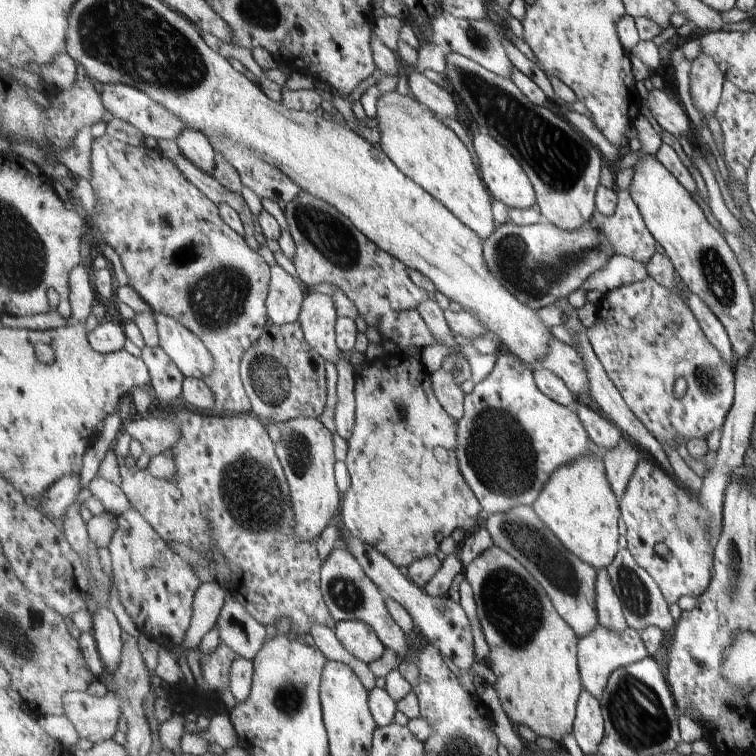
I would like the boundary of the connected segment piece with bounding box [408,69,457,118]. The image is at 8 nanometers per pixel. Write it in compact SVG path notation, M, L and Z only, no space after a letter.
M414 69L408 72L408 77L411 92L426 107L438 116L456 118L457 106L450 92Z

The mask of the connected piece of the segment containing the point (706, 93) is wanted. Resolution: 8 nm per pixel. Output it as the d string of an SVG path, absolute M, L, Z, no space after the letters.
M700 53L692 64L691 94L700 113L714 116L724 93L724 71L708 54Z

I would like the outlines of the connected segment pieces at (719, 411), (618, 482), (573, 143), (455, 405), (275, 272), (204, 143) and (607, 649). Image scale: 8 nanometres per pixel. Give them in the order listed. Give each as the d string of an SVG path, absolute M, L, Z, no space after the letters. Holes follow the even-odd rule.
M649 275L645 280L607 293L597 307L598 320L588 328L594 351L629 408L661 444L677 446L677 434L683 436L686 442L691 438L707 439L711 433L722 430L736 400L736 371L707 338L691 307L681 295ZM679 378L687 382L686 392L681 398L673 394L675 382Z
M625 436L621 437L615 448L604 453L609 480L621 501L640 460L641 454L635 442Z
M451 51L445 57L446 65L442 75L450 82L453 90L462 98L480 132L487 132L506 146L524 167L536 190L537 207L545 221L557 231L577 231L585 228L597 212L596 192L601 182L605 158L600 150L581 132L573 128L545 106L533 104L513 79L498 75L482 64Z
M439 369L432 376L437 398L458 421L464 417L465 399L461 378L456 371Z
M275 263L269 276L269 290L265 298L265 310L269 322L277 325L299 321L300 310L306 291L297 278L287 274Z
M189 127L175 141L181 154L206 173L212 174L216 165L216 150L207 135Z
M600 622L591 633L580 637L579 645L578 663L584 688L589 690L590 693L593 693L599 700L614 670L625 665L630 665L637 660L643 660L649 656L642 633L633 627L627 627L622 631L614 631L609 630Z

